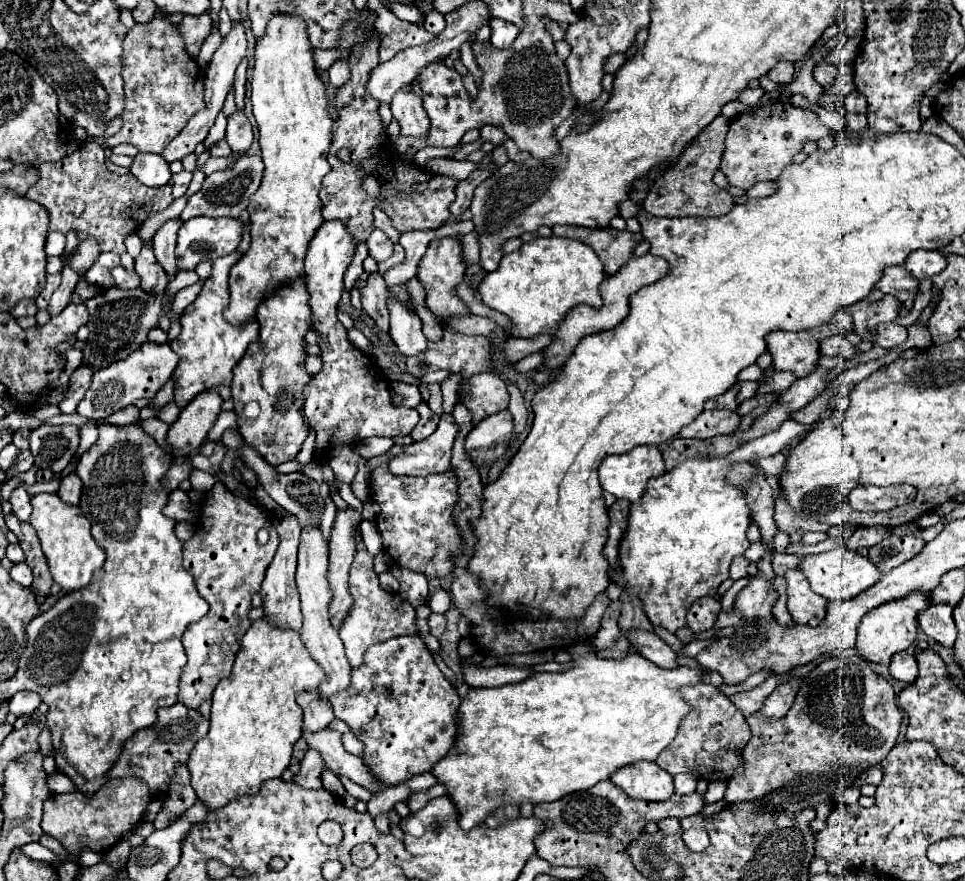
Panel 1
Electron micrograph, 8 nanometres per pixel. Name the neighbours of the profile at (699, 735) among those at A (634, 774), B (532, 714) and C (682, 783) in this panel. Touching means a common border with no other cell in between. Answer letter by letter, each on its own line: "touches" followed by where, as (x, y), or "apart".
A: touches (663, 769)
B: touches (682, 718)
C: touches (687, 772)

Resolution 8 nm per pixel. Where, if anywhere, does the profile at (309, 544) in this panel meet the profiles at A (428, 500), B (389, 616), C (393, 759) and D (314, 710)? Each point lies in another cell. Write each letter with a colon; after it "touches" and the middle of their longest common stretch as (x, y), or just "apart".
A: apart
B: touches (344, 649)
C: touches (343, 689)
D: touches (322, 694)

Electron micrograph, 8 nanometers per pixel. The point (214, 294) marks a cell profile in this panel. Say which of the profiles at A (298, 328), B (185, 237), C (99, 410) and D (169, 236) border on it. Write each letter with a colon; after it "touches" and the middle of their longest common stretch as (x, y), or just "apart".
A: touches (245, 351)
B: touches (224, 256)
C: touches (177, 356)
D: apart

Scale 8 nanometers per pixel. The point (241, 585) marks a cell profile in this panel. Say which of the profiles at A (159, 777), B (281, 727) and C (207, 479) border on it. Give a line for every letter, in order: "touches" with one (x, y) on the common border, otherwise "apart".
A: touches (185, 705)
B: touches (233, 661)
C: touches (211, 487)

